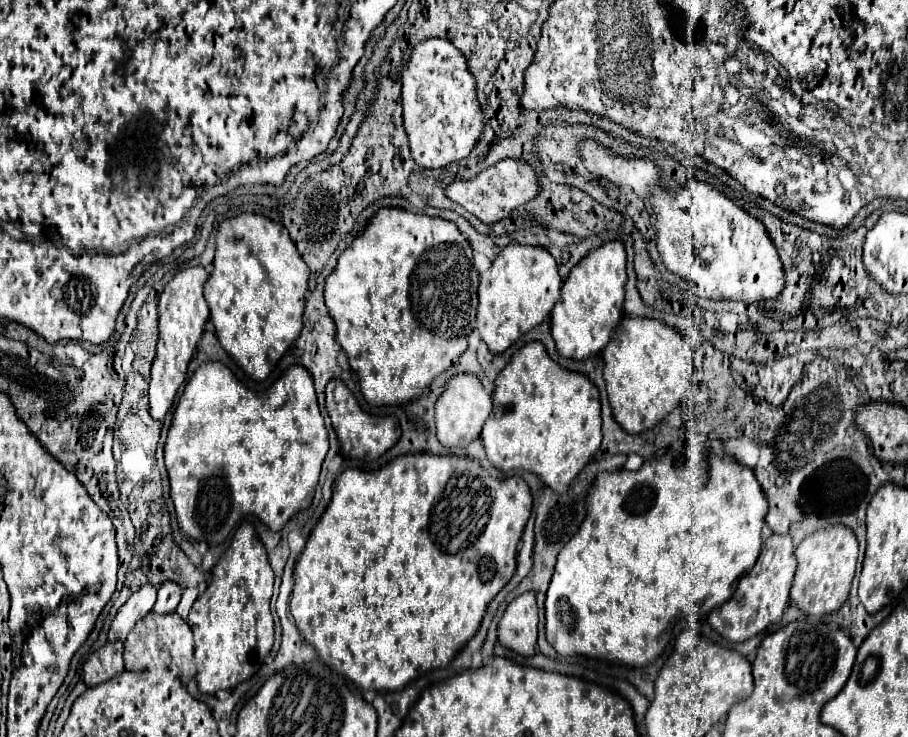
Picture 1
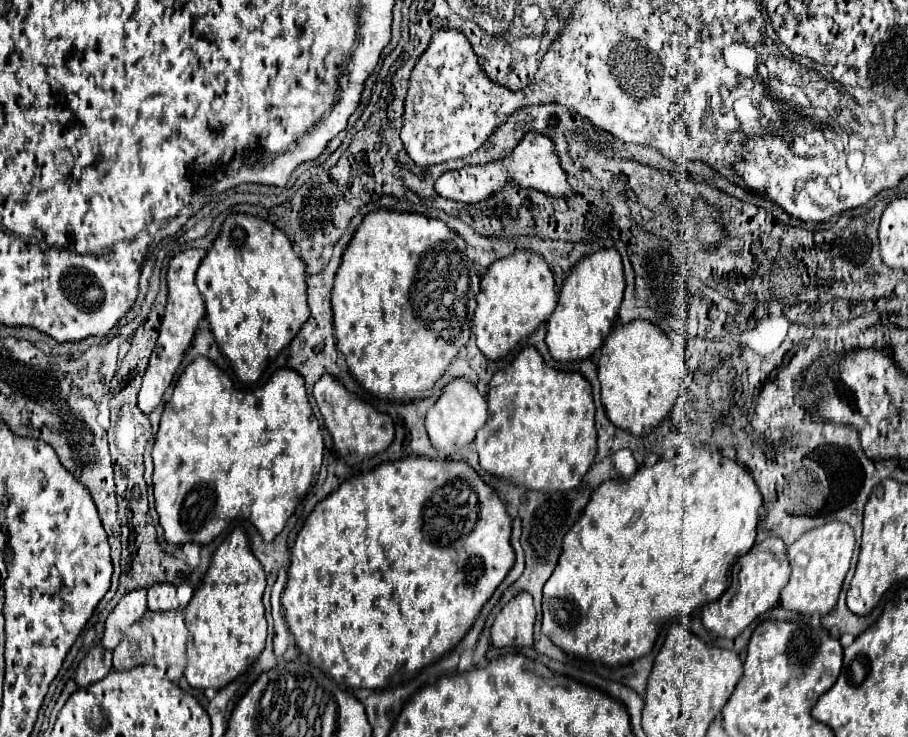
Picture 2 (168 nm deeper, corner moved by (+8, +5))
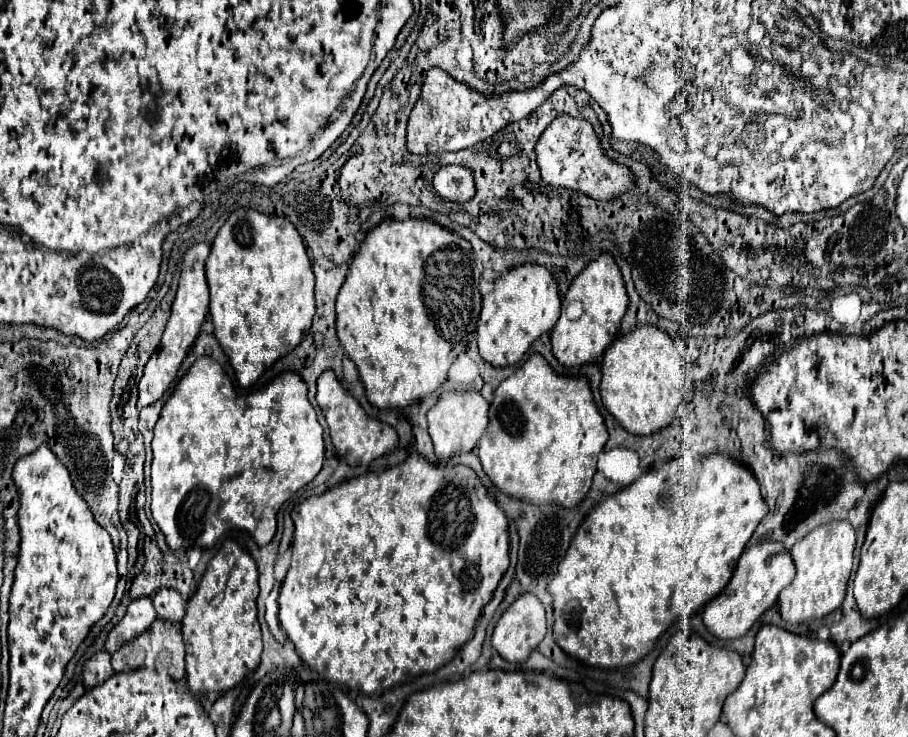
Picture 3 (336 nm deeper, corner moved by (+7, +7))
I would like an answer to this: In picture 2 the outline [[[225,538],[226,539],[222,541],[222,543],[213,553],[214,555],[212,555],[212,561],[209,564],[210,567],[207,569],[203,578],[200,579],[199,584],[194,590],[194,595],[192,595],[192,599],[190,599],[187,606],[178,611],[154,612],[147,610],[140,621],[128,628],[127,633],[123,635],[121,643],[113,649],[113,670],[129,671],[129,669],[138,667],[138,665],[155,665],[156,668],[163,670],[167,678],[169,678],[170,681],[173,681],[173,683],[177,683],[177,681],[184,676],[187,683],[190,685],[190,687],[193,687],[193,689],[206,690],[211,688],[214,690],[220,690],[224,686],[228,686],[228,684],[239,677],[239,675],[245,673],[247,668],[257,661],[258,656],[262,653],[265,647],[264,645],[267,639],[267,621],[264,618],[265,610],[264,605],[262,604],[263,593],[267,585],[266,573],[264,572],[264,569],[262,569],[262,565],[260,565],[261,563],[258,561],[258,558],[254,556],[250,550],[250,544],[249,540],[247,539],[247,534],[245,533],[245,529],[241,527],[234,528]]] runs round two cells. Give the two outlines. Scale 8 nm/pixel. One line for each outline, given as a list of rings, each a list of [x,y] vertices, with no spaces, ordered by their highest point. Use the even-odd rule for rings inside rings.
[[[241,527],[234,528],[227,537],[225,537],[224,541],[219,545],[219,547],[215,550],[212,555],[212,561],[209,564],[209,569],[207,569],[203,578],[200,579],[199,584],[194,590],[194,595],[192,595],[192,599],[190,599],[187,606],[182,609],[183,617],[185,619],[186,628],[188,628],[188,642],[186,648],[186,662],[184,667],[183,676],[186,679],[187,683],[190,687],[196,690],[206,690],[208,688],[214,690],[220,690],[224,686],[228,686],[228,684],[242,673],[247,671],[247,668],[251,666],[255,661],[257,661],[258,656],[262,653],[264,649],[264,645],[267,639],[267,621],[265,617],[265,610],[263,603],[263,593],[265,591],[265,587],[267,585],[267,578],[264,569],[262,569],[262,565],[260,565],[260,561],[258,558],[253,555],[250,550],[249,540],[247,539],[247,534],[245,533],[245,529]]]
[[[147,610],[140,621],[128,628],[117,647],[113,649],[113,670],[129,671],[138,665],[155,665],[167,678],[177,683],[183,677],[186,662],[188,628],[182,610],[154,612]]]

